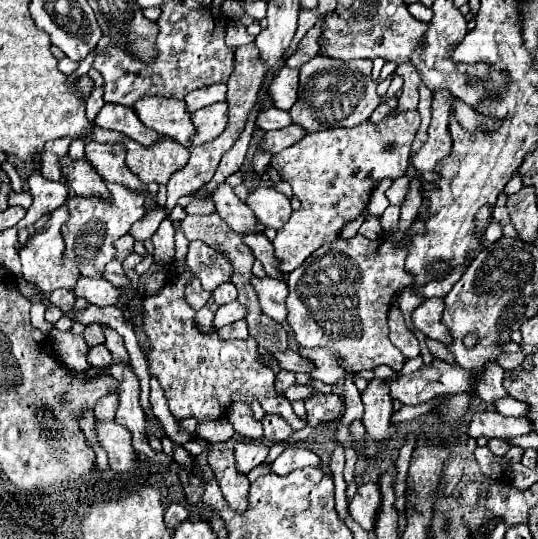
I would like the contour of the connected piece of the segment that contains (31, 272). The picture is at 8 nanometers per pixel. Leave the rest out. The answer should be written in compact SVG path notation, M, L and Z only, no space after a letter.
M65 206L59 208L57 212L51 214L51 218L47 220L47 224L43 226L43 230L35 232L29 242L21 248L19 256L21 256L21 264L23 264L23 276L31 282L35 282L39 286L39 290L43 292L53 292L57 288L73 288L73 280L77 280L79 269L75 262L68 260L63 256L65 244L61 238L61 224L67 220L67 212Z

